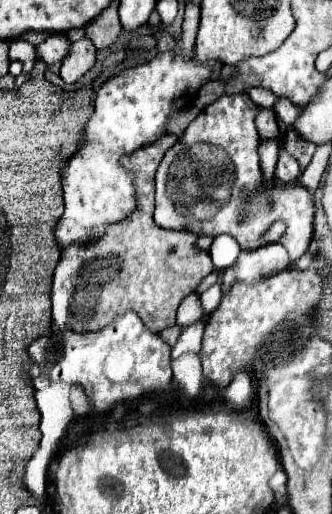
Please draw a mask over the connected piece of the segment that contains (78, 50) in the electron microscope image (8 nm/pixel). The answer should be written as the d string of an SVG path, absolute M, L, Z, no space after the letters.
M82 38L78 42L70 44L70 52L68 56L62 60L62 68L60 68L60 76L66 84L76 82L82 74L86 74L94 62L96 62L96 48L92 44L92 40Z

